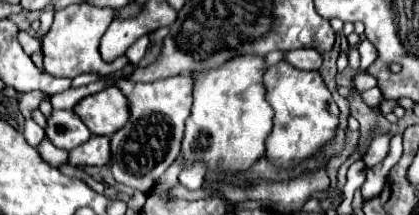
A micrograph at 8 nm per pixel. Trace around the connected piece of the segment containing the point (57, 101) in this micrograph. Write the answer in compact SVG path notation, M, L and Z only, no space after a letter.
M97 81L97 83L85 85L85 87L67 89L67 91L63 91L63 93L51 95L51 105L53 105L53 109L73 109L83 97L93 95L93 93L99 93L99 91L103 91L107 85L111 85L111 81Z

